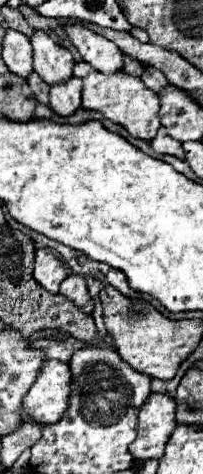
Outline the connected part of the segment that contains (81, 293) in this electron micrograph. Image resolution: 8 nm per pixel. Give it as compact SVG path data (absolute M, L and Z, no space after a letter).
M76 273L68 275L68 279L62 281L62 285L60 285L60 293L64 297L72 299L84 313L90 315L94 311L94 301L88 293L88 287L86 287L86 281L82 275L76 275Z

